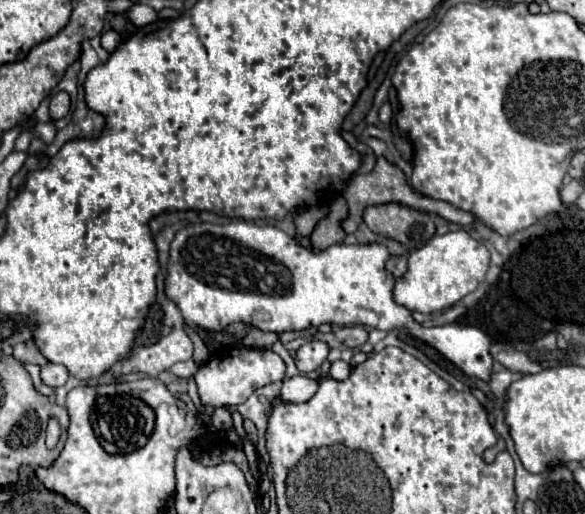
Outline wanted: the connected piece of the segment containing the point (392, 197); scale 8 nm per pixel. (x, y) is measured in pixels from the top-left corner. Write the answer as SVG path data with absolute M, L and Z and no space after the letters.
M382 156L376 158L374 170L372 170L370 174L356 174L356 176L352 176L352 178L348 180L348 186L346 186L346 190L344 190L344 198L346 198L346 202L348 202L348 218L344 218L344 220L340 222L340 226L342 226L342 230L344 230L346 234L354 234L354 232L356 232L358 224L362 222L362 210L364 210L366 206L374 206L374 204L382 204L382 202L402 202L402 204L406 204L406 206L410 206L410 208L424 210L424 212L430 212L430 214L438 214L438 216L450 220L452 224L462 224L462 226L466 226L466 224L476 222L472 214L466 214L466 212L462 212L462 210L456 210L456 208L450 206L448 202L440 202L440 200L432 200L432 198L418 196L418 194L406 184L402 170L396 168L396 166L392 166L390 162L386 162L386 158L382 158Z

